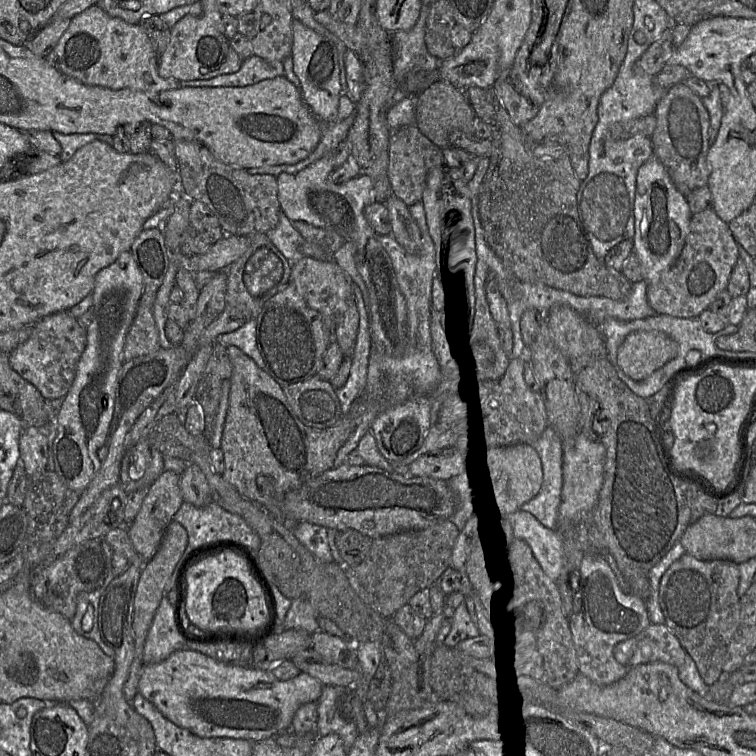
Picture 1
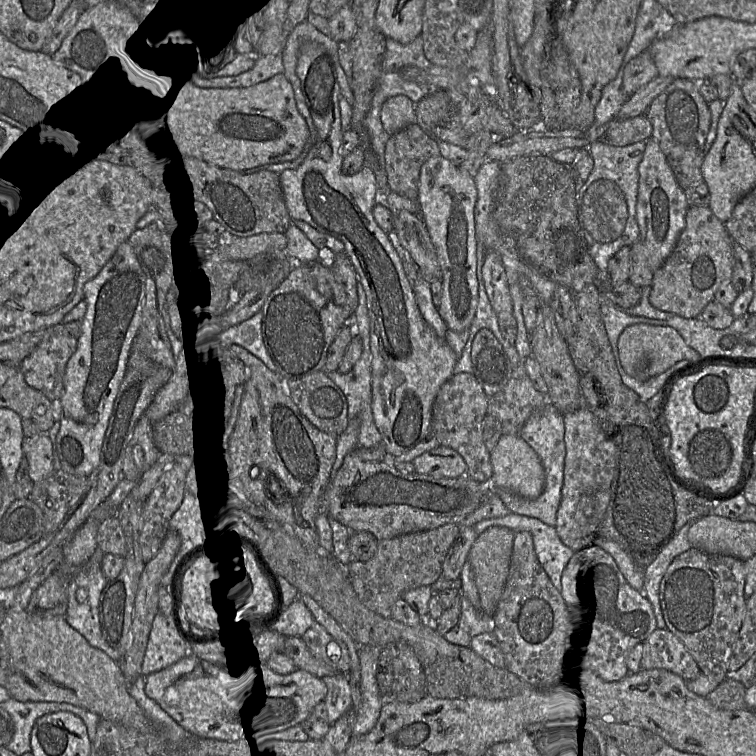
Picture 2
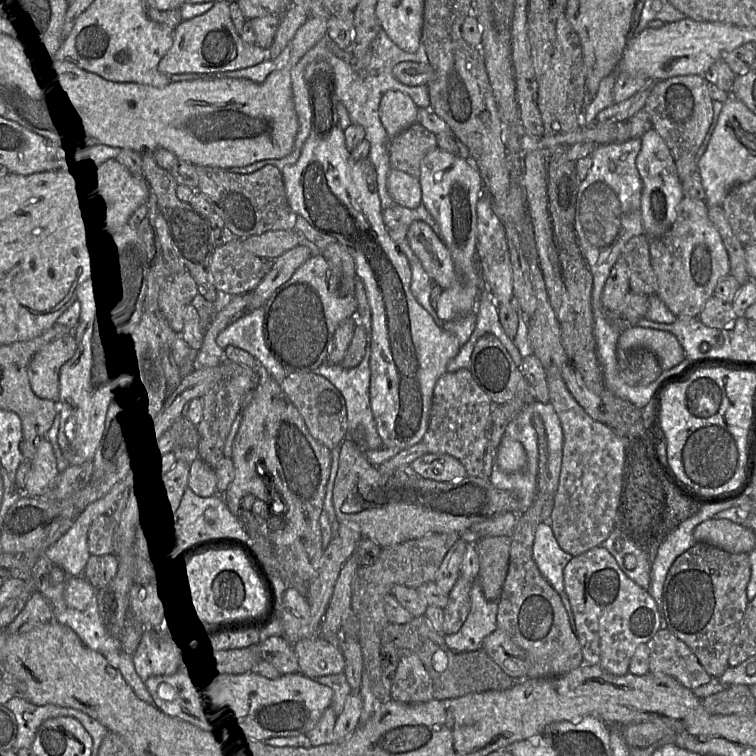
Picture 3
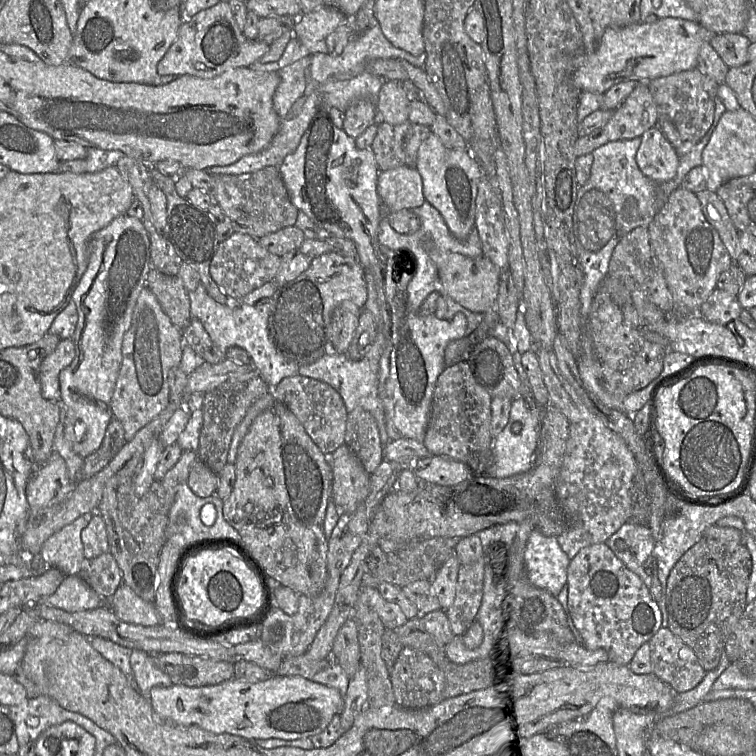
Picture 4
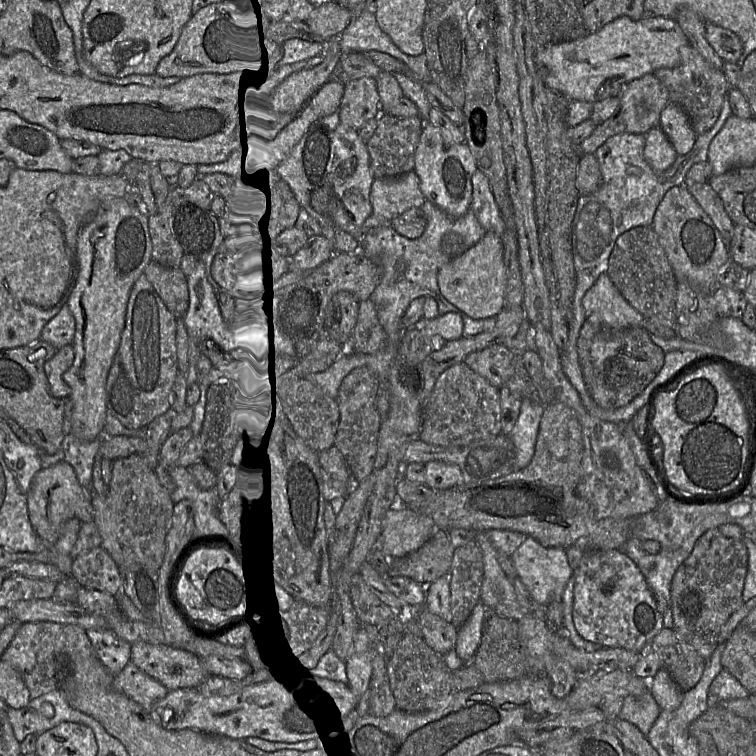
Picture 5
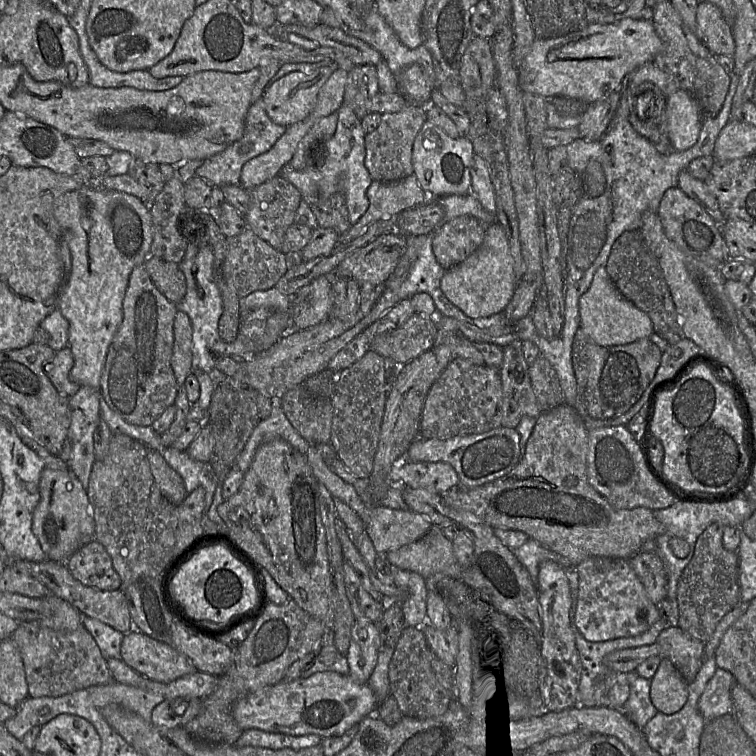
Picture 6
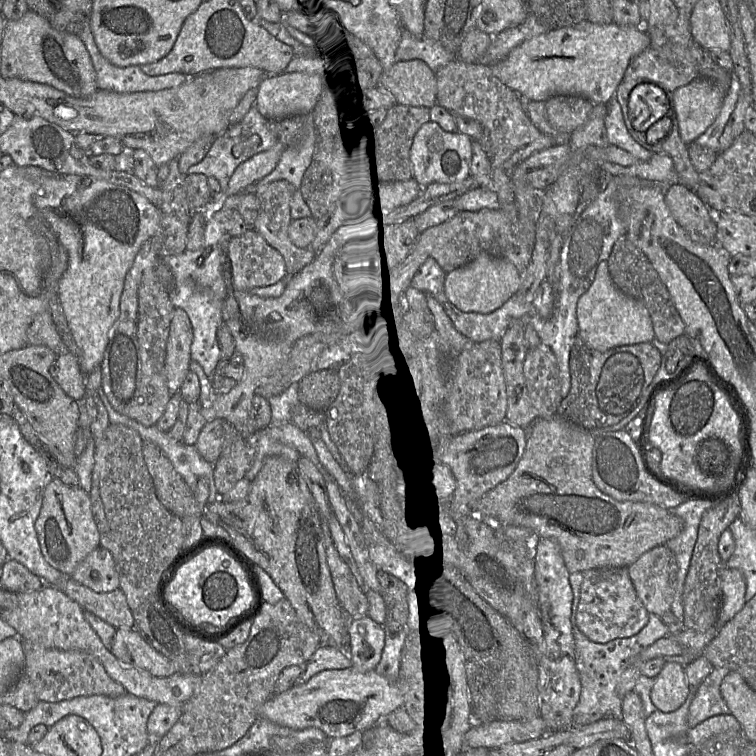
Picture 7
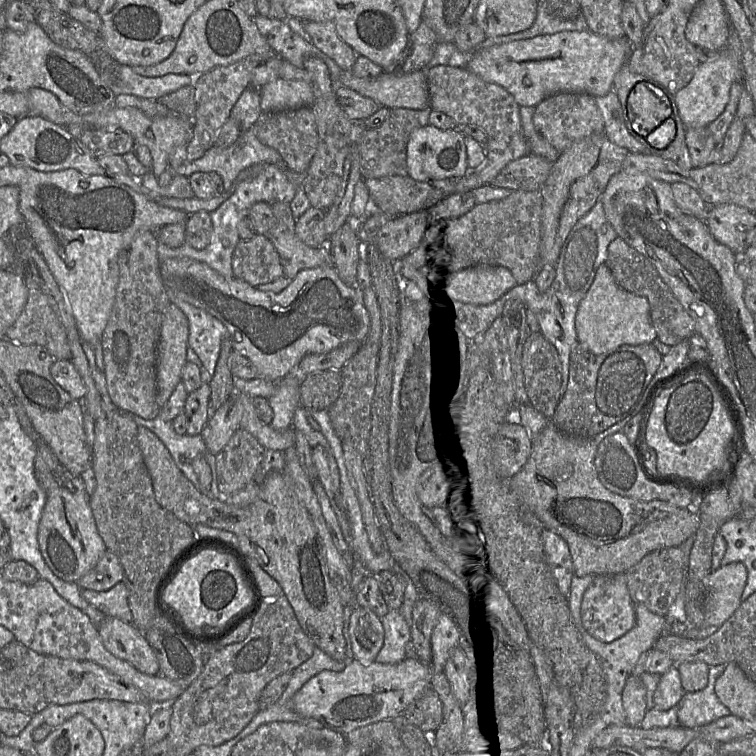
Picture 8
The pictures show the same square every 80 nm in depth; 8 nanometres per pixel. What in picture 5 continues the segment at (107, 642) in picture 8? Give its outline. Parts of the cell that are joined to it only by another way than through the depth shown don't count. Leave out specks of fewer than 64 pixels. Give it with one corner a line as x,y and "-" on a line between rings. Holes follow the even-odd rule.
134,642
131,661
169,691
197,688
210,675
197,655
167,644

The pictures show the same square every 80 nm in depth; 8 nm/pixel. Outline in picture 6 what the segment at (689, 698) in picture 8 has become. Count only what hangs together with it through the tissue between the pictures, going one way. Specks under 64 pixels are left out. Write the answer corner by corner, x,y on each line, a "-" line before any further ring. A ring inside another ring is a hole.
716,669
698,701
698,710
706,722
733,714
731,689
736,683
732,673
724,669

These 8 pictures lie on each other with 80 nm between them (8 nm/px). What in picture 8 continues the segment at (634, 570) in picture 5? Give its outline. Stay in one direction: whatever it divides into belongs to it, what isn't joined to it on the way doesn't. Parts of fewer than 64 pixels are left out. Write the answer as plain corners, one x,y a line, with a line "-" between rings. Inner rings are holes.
625,573
597,575
584,592
581,605
581,621
584,629
601,642
612,642
635,625
634,603
631,600

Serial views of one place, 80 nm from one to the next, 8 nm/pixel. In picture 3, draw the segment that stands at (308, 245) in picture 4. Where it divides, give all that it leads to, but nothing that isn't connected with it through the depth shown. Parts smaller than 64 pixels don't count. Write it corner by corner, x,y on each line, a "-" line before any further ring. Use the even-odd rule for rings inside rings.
298,245
271,262
270,270
252,291
251,309
264,306
271,294
287,282
312,255
307,246

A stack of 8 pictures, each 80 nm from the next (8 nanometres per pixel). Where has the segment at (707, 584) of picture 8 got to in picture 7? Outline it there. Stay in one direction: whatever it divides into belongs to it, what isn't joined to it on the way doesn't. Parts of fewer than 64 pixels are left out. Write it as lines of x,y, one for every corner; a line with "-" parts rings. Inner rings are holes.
725,567
720,574
722,604
719,610
717,629
731,620
745,605
746,580
736,569

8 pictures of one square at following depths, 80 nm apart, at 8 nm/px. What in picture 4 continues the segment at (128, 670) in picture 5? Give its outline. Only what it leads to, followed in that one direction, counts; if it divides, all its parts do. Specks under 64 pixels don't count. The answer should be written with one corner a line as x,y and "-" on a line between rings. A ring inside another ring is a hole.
133,649
130,664
134,673
137,689
149,699
153,687
169,687
173,685
171,678
156,664
152,654

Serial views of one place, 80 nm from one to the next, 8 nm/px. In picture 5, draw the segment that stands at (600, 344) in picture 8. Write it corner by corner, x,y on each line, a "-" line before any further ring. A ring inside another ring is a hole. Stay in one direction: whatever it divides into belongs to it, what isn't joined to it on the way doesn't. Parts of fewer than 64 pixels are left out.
607,272
600,274
582,298
586,317
597,315
612,329
644,327
646,318
619,292

